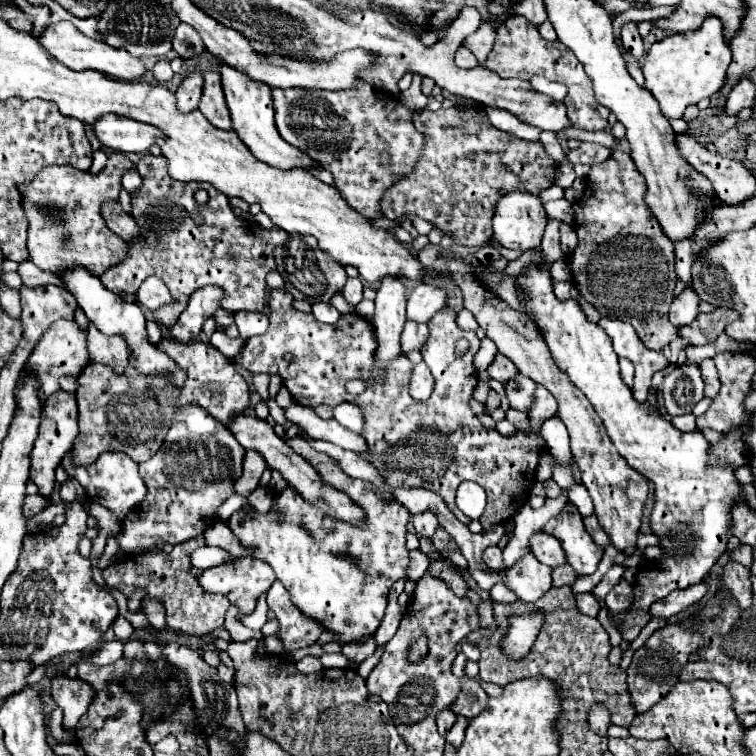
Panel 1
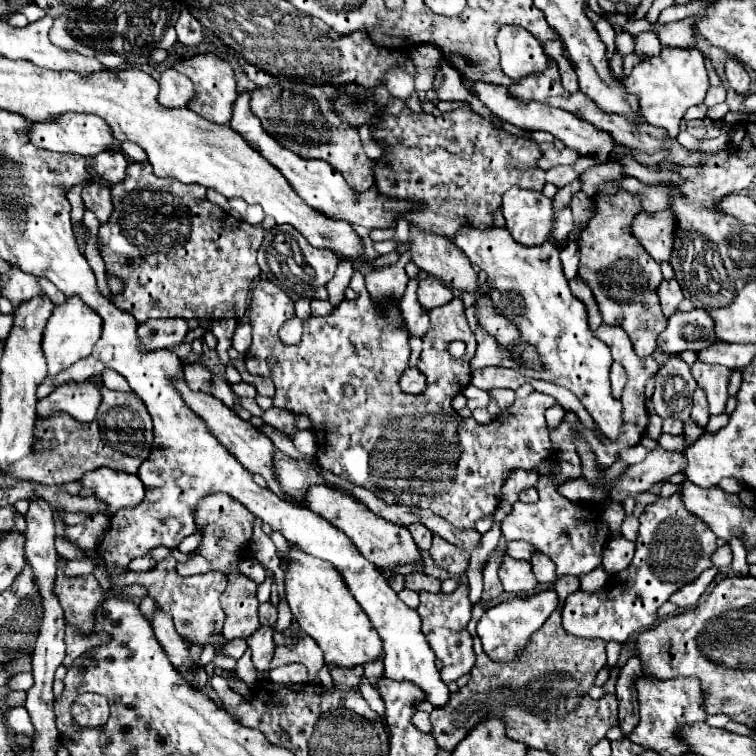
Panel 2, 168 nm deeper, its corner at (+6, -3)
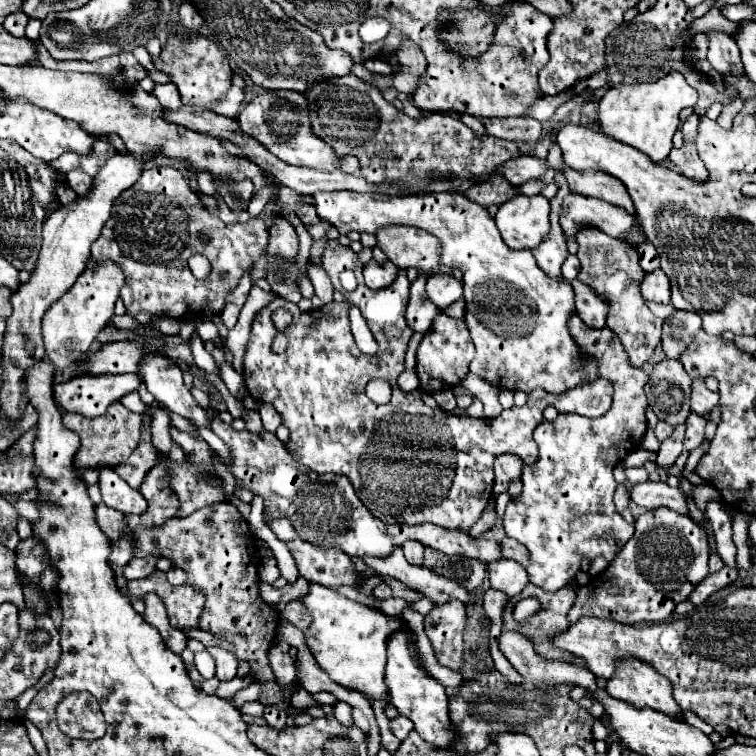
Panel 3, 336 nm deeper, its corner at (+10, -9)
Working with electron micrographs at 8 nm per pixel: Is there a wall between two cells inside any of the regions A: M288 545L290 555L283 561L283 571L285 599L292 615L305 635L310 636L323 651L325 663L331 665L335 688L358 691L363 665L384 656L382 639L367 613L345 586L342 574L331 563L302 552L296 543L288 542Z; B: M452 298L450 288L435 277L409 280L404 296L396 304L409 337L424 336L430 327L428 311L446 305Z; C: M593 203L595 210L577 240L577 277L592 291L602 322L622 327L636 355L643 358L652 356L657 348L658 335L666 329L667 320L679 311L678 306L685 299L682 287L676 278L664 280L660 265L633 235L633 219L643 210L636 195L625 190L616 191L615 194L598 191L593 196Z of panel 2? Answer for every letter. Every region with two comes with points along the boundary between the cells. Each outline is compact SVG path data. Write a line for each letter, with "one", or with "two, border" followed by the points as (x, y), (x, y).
A: two, border (331, 666), (347, 666), (362, 666)
B: two, border (419, 280), (415, 291), (417, 302), (427, 311)
C: two, border (663, 279), (656, 287), (656, 295), (661, 313), (666, 320)

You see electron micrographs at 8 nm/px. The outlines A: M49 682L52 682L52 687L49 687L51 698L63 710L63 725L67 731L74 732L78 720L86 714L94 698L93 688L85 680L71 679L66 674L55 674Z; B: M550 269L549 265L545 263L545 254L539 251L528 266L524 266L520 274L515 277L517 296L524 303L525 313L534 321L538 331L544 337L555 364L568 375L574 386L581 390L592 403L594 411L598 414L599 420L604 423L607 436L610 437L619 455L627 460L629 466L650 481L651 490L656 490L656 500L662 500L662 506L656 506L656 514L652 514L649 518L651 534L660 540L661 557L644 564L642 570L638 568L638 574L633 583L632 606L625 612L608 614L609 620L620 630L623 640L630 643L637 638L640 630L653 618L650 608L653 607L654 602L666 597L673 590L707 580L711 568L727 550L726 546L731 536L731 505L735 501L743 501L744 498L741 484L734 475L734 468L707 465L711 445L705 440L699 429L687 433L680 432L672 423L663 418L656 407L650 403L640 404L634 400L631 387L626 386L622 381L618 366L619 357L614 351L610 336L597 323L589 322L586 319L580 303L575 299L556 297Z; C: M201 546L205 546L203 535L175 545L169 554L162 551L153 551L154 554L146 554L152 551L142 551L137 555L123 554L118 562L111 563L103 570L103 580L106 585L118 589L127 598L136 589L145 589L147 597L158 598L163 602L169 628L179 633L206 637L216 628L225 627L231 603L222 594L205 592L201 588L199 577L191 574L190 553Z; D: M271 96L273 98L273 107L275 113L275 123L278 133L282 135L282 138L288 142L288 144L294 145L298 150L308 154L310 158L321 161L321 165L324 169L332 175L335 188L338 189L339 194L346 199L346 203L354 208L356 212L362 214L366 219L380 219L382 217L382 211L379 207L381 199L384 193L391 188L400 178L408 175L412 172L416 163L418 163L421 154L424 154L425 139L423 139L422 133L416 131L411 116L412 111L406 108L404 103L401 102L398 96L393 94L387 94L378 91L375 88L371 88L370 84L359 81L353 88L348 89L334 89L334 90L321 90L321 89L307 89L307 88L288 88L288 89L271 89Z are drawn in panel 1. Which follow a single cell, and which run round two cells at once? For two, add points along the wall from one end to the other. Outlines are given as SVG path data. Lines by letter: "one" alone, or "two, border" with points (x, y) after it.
A: one
B: one
C: one
D: one

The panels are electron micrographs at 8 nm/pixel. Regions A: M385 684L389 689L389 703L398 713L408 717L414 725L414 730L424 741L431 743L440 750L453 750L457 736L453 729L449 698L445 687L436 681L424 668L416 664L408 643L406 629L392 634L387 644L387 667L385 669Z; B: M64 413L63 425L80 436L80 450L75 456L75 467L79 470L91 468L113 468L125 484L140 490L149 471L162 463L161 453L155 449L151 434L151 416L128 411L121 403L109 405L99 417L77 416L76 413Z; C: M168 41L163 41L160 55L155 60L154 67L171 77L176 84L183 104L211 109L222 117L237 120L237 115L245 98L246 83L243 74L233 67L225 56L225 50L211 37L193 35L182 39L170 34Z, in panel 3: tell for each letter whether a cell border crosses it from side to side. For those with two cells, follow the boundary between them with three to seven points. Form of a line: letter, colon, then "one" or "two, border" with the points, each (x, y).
A: one
B: two, border (141, 414), (139, 440), (134, 450), (126, 459), (121, 460), (113, 468)
C: two, border (234, 68), (231, 73), (230, 87), (219, 102), (210, 108)

